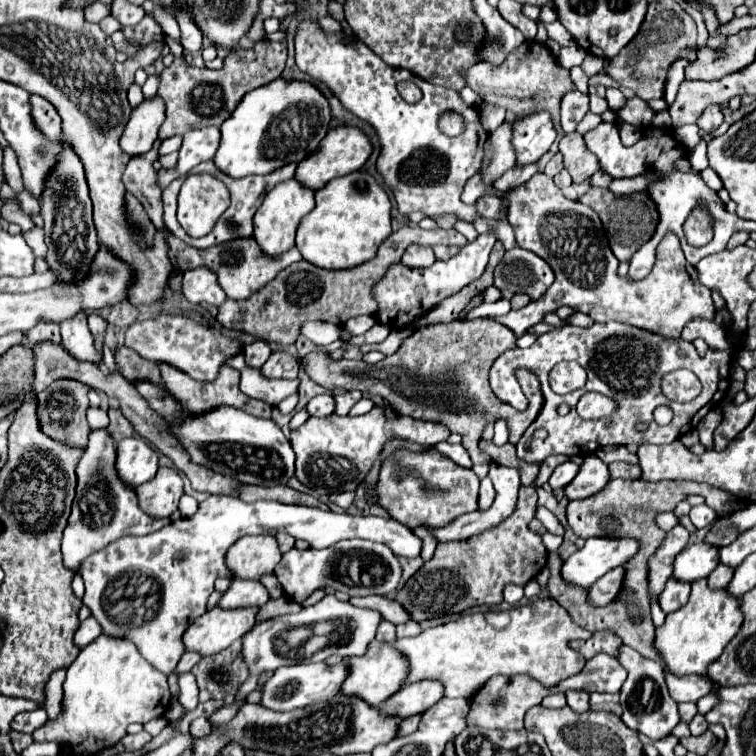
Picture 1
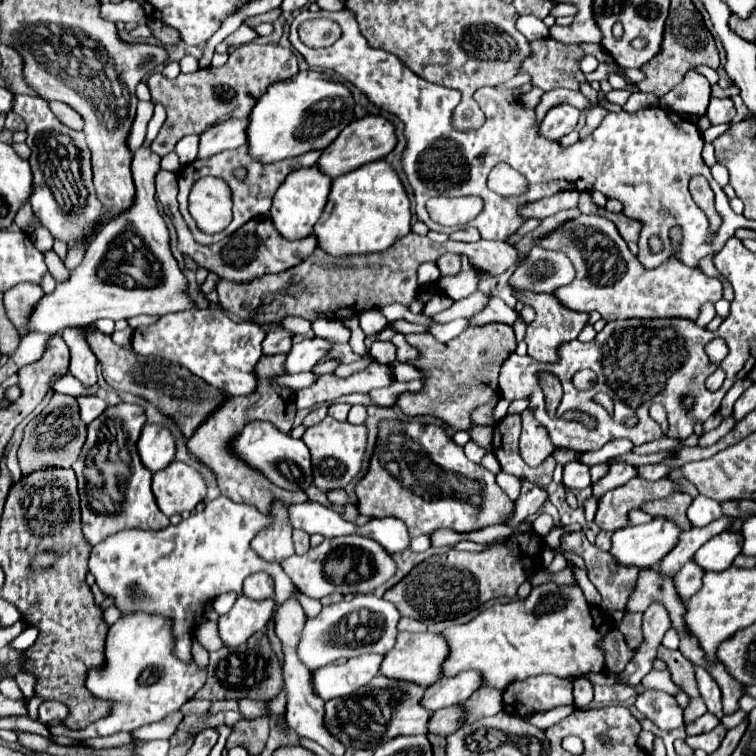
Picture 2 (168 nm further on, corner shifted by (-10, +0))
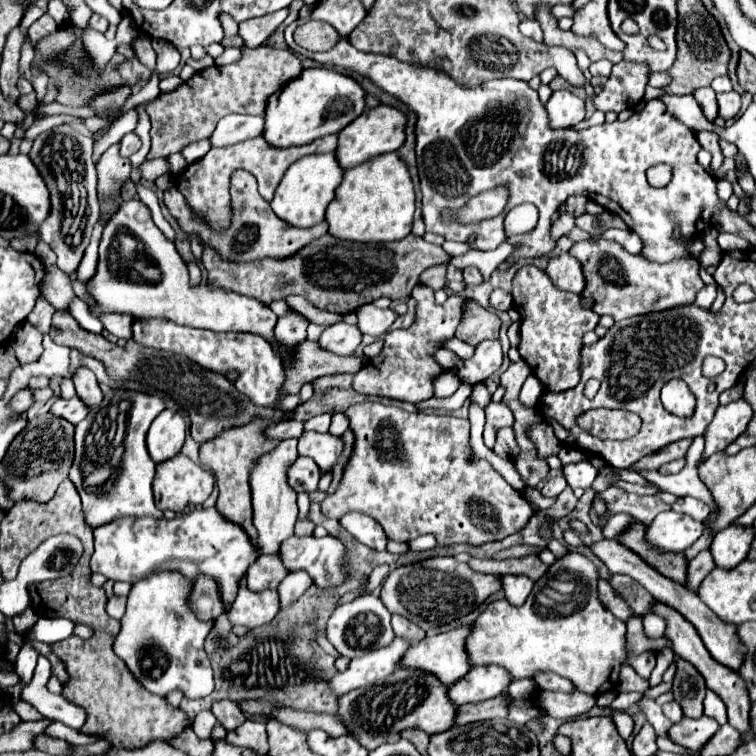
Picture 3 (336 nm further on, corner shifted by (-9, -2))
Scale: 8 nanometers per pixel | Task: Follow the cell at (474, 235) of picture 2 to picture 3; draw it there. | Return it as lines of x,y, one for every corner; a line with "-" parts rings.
466,240
466,242
444,242
442,248
448,254
452,254
452,256
462,256
462,254
466,254
470,250
470,244
472,244
472,240

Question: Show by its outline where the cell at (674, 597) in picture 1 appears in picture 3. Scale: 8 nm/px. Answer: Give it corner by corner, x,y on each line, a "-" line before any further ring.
708,550
700,552
694,560
688,562
688,570
686,570
686,588
690,588
692,592
698,592
704,576
708,576
708,572
714,568
714,560
710,556

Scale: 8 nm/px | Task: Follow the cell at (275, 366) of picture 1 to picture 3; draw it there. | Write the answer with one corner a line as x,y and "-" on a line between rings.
338,322
334,326
328,326
318,344
322,350
328,350
328,352
334,352
338,356
352,356
354,350
358,348
362,340
362,334
356,326
350,326
346,322

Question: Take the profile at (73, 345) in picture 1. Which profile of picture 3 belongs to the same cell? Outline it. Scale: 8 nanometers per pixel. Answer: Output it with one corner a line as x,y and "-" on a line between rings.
80,366
80,368
74,372
72,380
74,380
76,392
78,392
78,396
82,398
84,404
96,406
96,404
102,400
102,390
100,390
100,386
98,386
96,376
94,376
92,370

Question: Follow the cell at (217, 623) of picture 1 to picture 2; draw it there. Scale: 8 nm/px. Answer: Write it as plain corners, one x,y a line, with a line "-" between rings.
239,596
233,604
233,610
219,618
219,634
225,646
239,646
247,642
251,634
265,628
273,618
275,602
267,600
251,600
247,596

